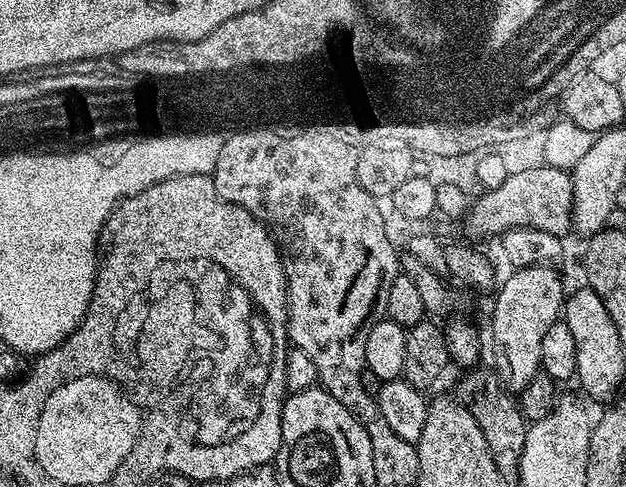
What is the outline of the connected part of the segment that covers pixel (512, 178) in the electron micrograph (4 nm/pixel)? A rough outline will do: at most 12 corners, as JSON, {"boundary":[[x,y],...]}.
{"boundary":[[568,170],[510,173],[468,208],[469,236],[572,232]]}

